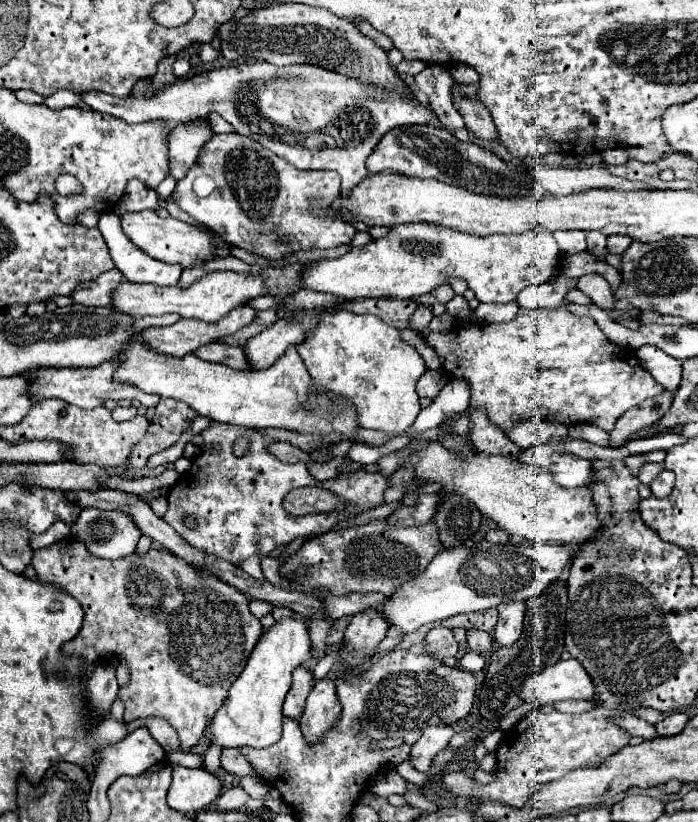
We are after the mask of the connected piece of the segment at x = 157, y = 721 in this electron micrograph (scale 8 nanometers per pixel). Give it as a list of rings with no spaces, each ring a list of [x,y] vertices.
[[[150,717],[139,719],[127,725],[129,732],[134,731],[139,727],[147,727],[154,739],[163,747],[180,750],[179,743],[174,743],[174,740],[179,740],[176,730],[164,719],[159,717]]]

